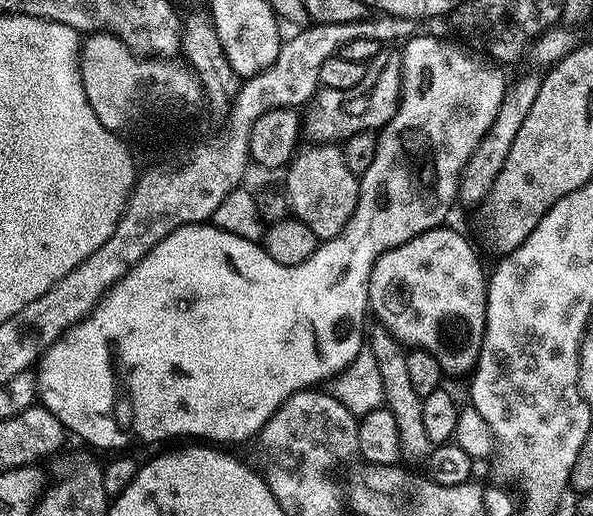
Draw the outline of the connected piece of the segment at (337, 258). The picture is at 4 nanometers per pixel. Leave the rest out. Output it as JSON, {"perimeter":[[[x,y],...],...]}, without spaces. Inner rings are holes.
{"perimeter":[[[413,35],[403,42],[400,55],[400,104],[396,106],[396,113],[390,123],[379,130],[374,163],[370,163],[368,170],[359,178],[358,203],[343,233],[321,240],[310,259],[294,267],[286,267],[282,263],[274,263],[274,259],[270,259],[260,241],[242,239],[211,223],[178,227],[170,235],[166,235],[162,243],[152,248],[123,279],[113,283],[103,299],[89,311],[88,316],[70,327],[41,355],[34,369],[39,404],[49,409],[59,421],[63,421],[65,430],[71,436],[73,433],[74,436],[81,437],[86,444],[93,445],[96,449],[116,449],[112,451],[127,450],[124,449],[127,445],[136,445],[139,441],[144,445],[152,445],[155,441],[168,441],[171,437],[188,437],[184,439],[199,439],[204,443],[248,441],[251,437],[253,440],[274,415],[274,411],[278,411],[280,404],[290,399],[290,395],[319,386],[319,381],[331,382],[347,368],[361,349],[365,348],[364,316],[369,316],[370,313],[368,284],[370,271],[374,271],[374,263],[386,251],[445,224],[444,216],[451,211],[452,204],[457,204],[456,192],[466,163],[470,155],[474,155],[474,147],[478,147],[486,131],[490,131],[490,123],[494,123],[498,107],[502,107],[506,88],[504,73],[500,70],[503,68],[463,53],[455,40],[443,41],[440,37],[420,36]]]}

